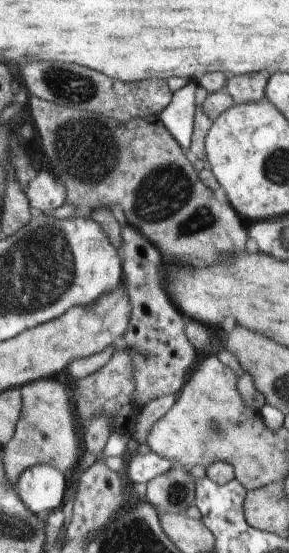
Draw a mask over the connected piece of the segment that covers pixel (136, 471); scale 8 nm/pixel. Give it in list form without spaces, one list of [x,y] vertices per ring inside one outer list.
[[[134,451],[127,460],[129,460],[129,463],[125,475],[132,483],[147,483],[150,479],[160,476],[169,470],[170,467],[173,467],[171,461],[159,457],[151,451],[143,456],[135,455]]]

